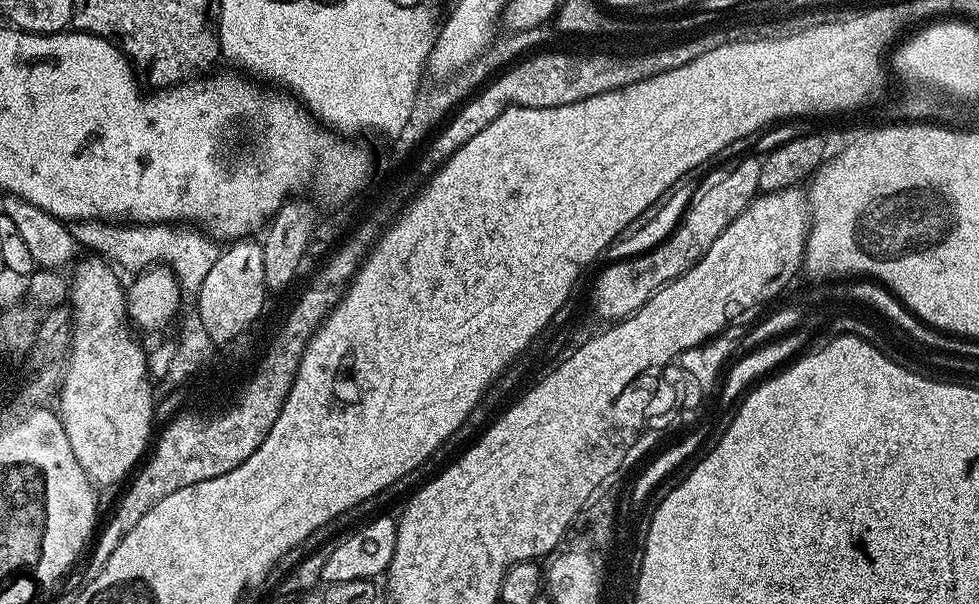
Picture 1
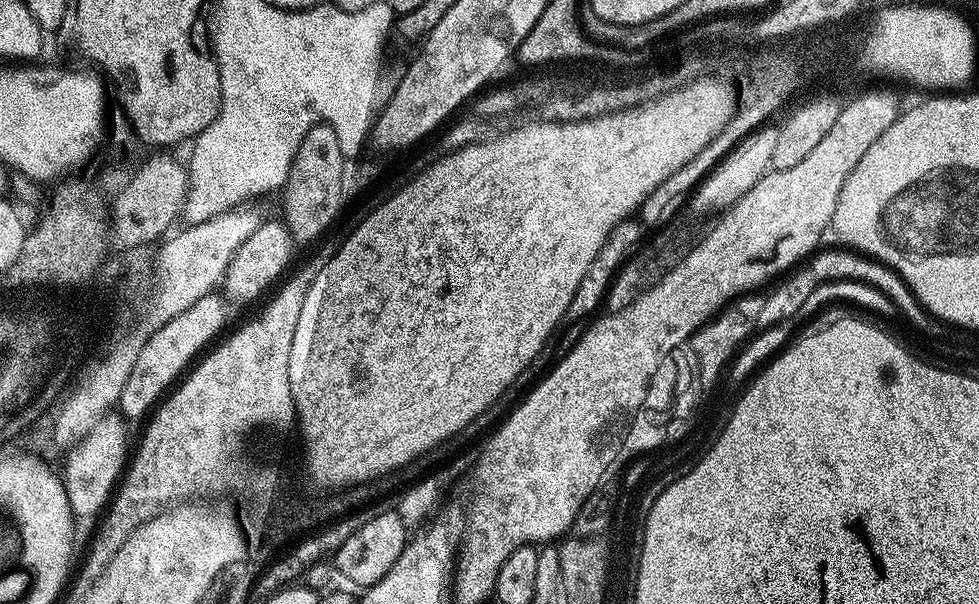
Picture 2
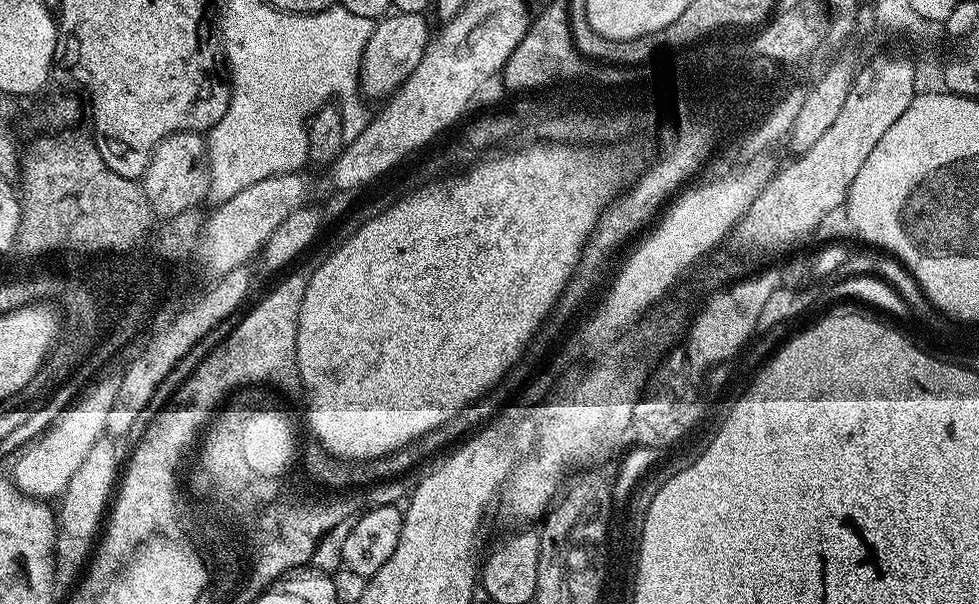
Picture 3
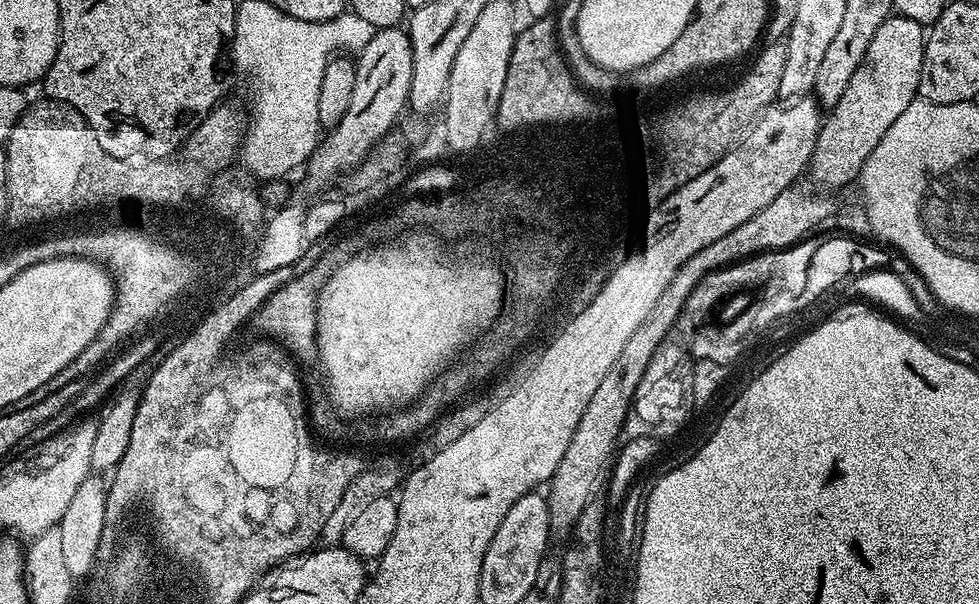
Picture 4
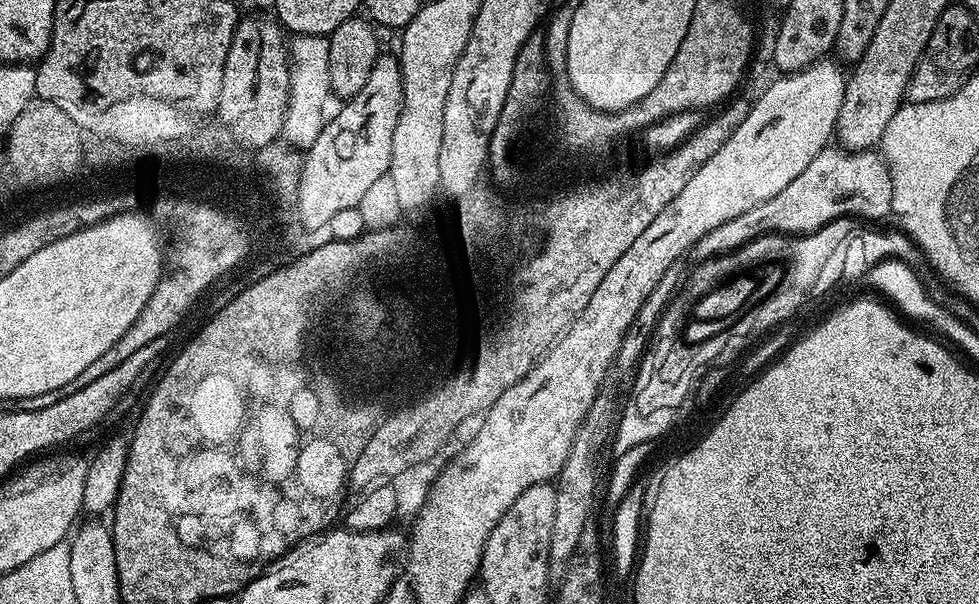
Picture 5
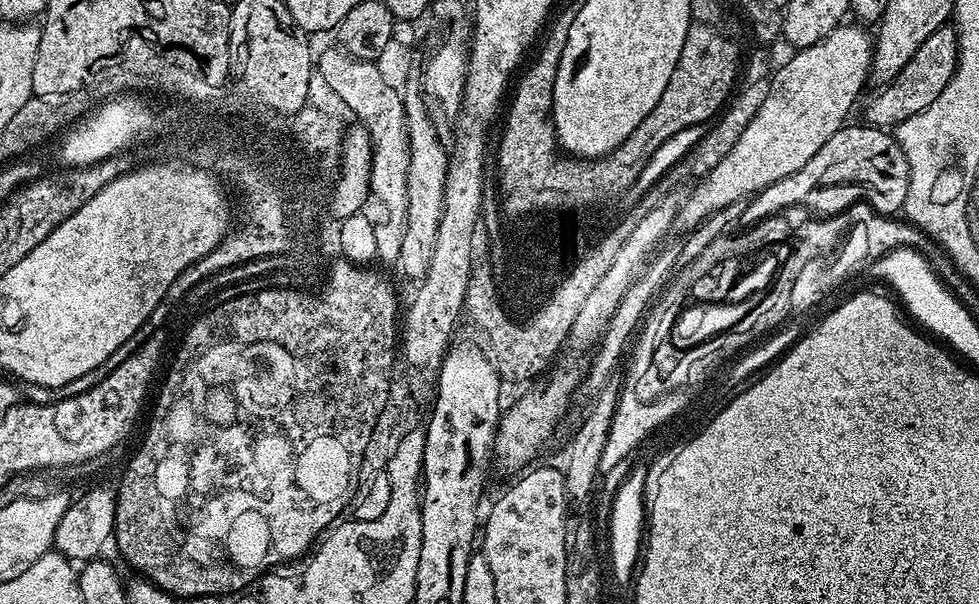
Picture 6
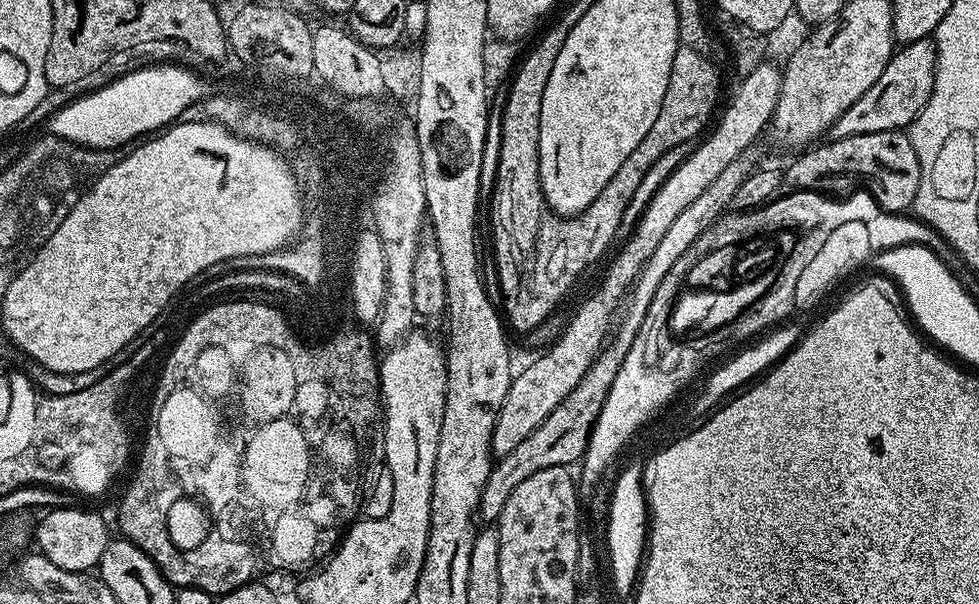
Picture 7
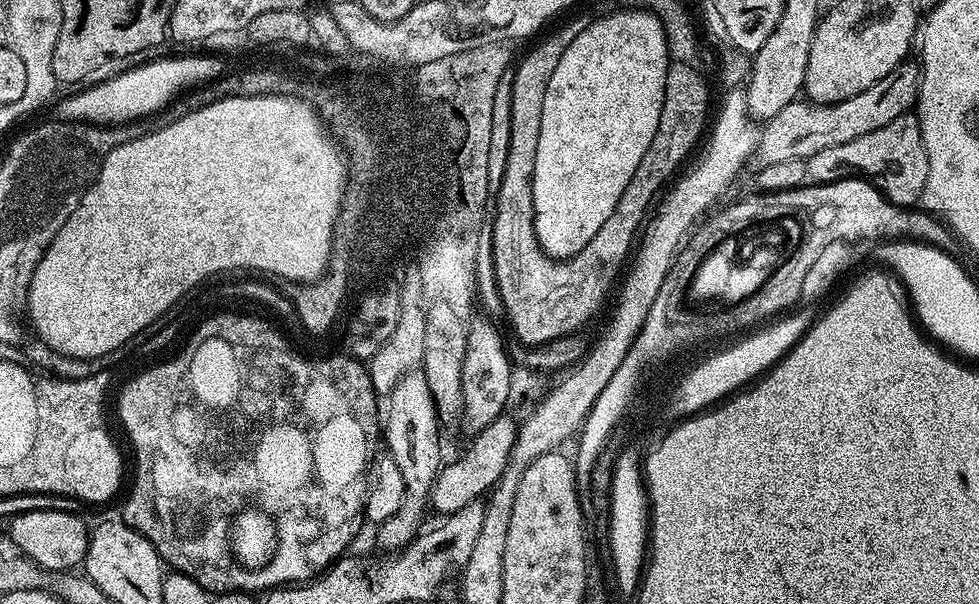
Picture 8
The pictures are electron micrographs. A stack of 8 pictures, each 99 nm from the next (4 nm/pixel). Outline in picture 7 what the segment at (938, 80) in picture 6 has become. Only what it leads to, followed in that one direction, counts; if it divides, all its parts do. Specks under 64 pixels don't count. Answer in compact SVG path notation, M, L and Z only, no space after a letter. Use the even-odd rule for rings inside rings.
M924 37L899 47L892 55L877 82L858 98L849 110L843 112L836 123L829 128L831 139L854 137L864 133L901 131L912 124L929 101L936 77L936 43L931 37Z

